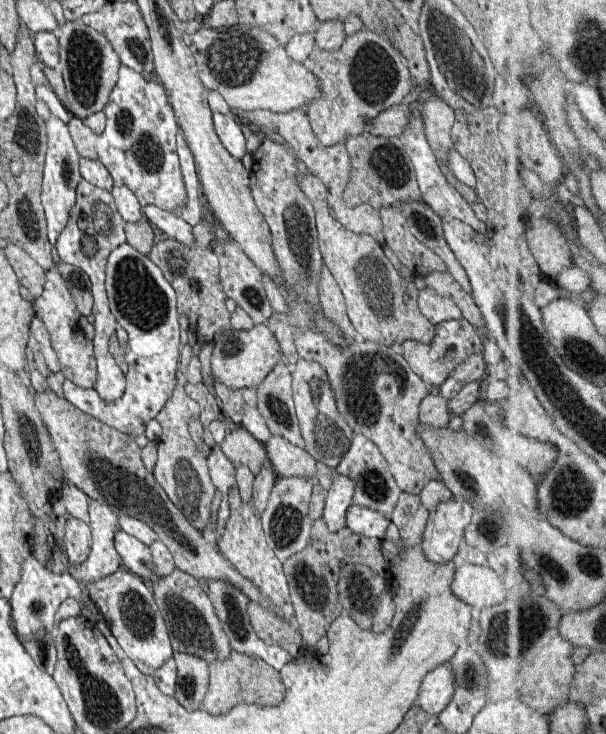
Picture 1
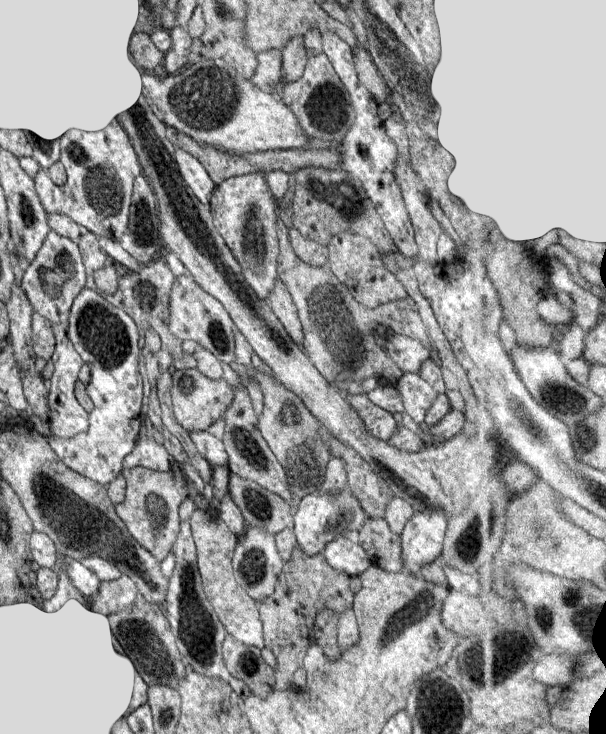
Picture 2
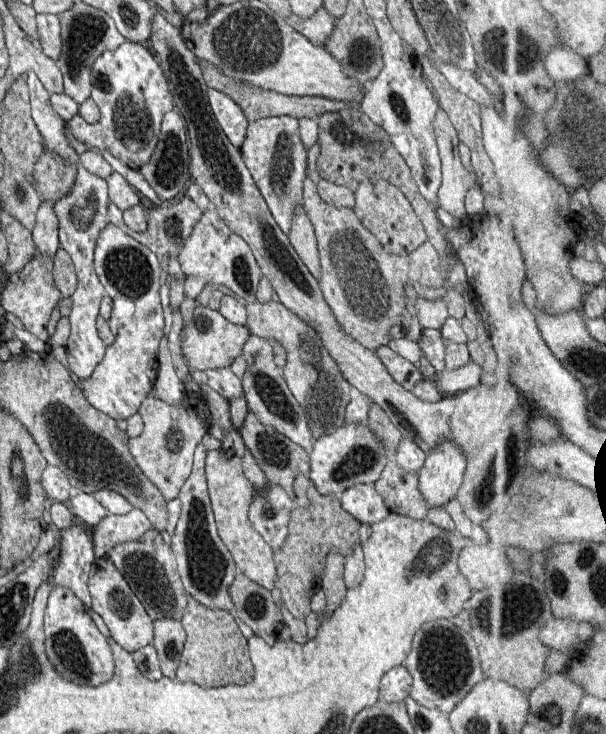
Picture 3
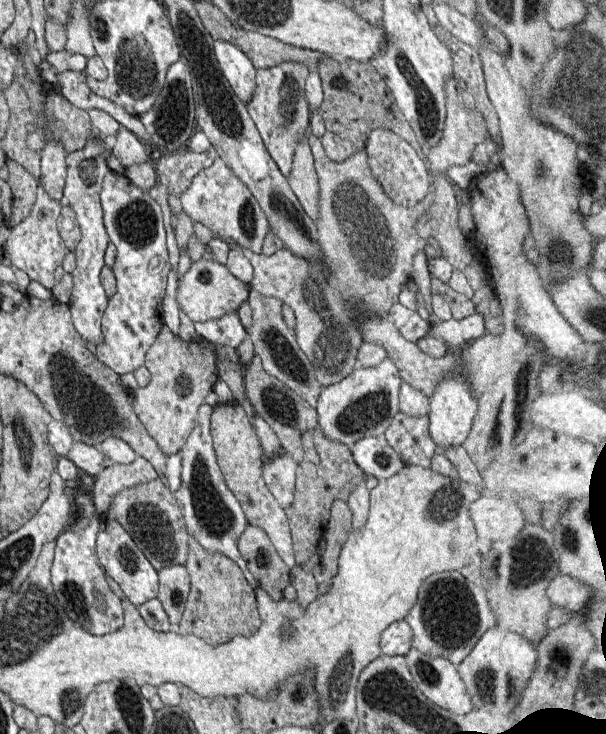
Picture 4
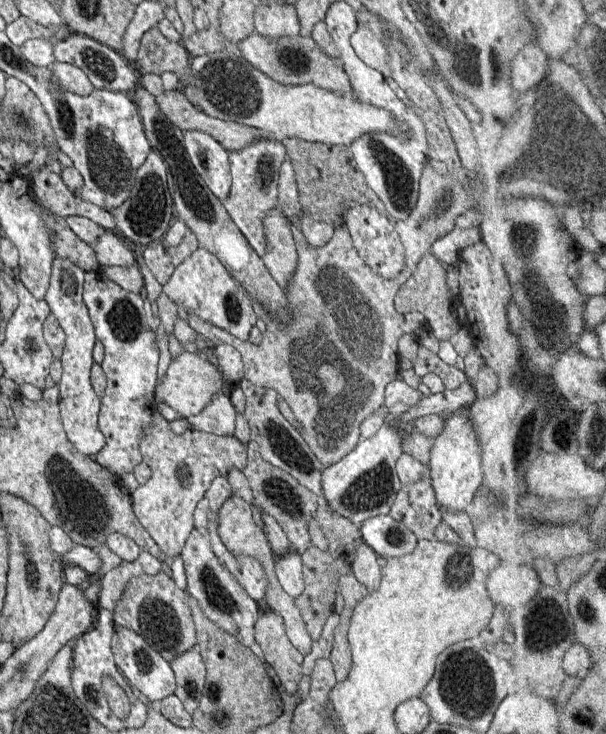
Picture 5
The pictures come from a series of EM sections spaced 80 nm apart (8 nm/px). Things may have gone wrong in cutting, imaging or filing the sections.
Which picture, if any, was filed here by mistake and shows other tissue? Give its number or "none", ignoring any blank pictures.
none

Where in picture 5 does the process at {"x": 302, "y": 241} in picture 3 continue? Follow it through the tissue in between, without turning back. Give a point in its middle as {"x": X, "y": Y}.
{"x": 281, "y": 258}

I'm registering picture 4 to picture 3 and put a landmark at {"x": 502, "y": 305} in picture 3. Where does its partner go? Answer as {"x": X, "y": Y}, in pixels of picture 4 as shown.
{"x": 510, "y": 259}

